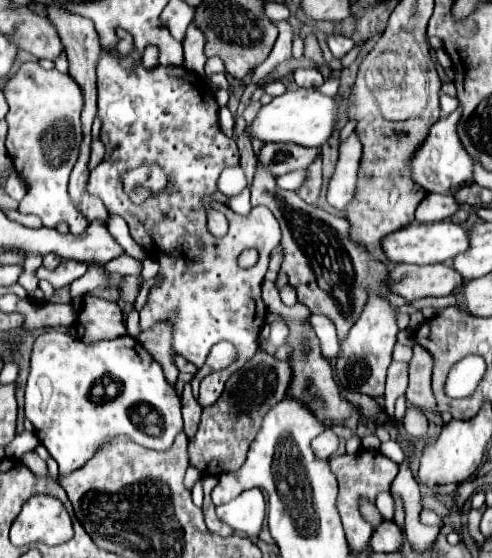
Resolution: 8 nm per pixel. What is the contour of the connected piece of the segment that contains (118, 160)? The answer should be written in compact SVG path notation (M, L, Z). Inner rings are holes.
M101 53L97 61L97 89L99 89L99 99L97 99L97 115L103 121L101 127L101 139L105 143L105 157L101 165L97 165L91 175L89 175L89 193L97 195L103 199L105 207L109 213L119 213L131 231L131 237L147 251L149 257L157 259L161 269L159 277L163 279L157 287L153 287L153 293L149 295L147 305L141 309L141 319L139 325L141 329L151 329L159 321L167 321L173 325L173 349L185 357L189 363L203 367L211 347L219 341L229 341L237 349L237 361L213 374L205 377L200 386L205 384L205 389L199 393L199 403L203 407L213 405L219 395L223 393L223 387L227 379L237 373L257 351L259 351L259 333L267 317L265 303L261 301L261 283L269 265L269 253L279 245L281 241L281 231L279 223L273 217L273 213L265 207L255 207L247 217L237 215L223 203L213 203L213 209L225 213L229 221L229 231L225 237L213 237L207 229L207 213L201 207L201 197L217 191L217 179L221 171L229 165L239 163L239 151L235 145L235 139L227 137L219 129L219 105L215 101L215 93L211 91L207 79L203 87L203 79L197 73L189 73L185 67L163 67L157 65L155 69L145 69L141 61L133 65L133 69L121 69L121 63L115 55L111 53ZM145 161L157 161L165 173L171 177L171 187L177 189L179 193L173 195L163 195L159 199L147 201L143 205L133 205L129 197L123 193L121 185L121 173L137 167ZM197 241L203 241L203 249L197 247ZM245 249L257 249L259 251L259 261L251 269L241 269L237 265L237 257Z

